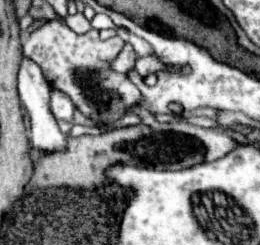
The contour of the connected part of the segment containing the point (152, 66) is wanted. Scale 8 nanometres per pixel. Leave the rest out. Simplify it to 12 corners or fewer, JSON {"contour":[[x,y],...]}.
{"contour":[[156,55],[140,57],[136,71],[140,77],[160,71]]}

